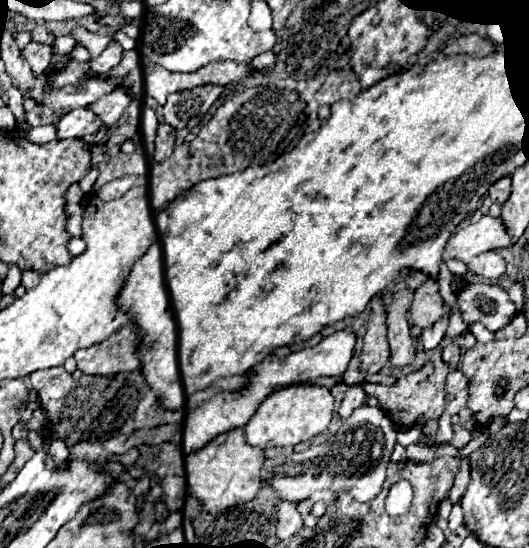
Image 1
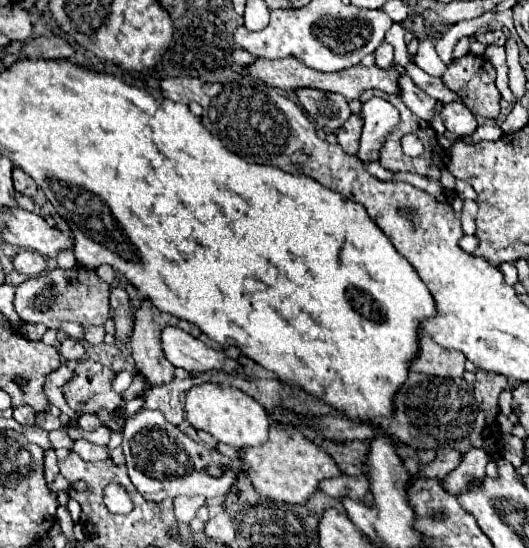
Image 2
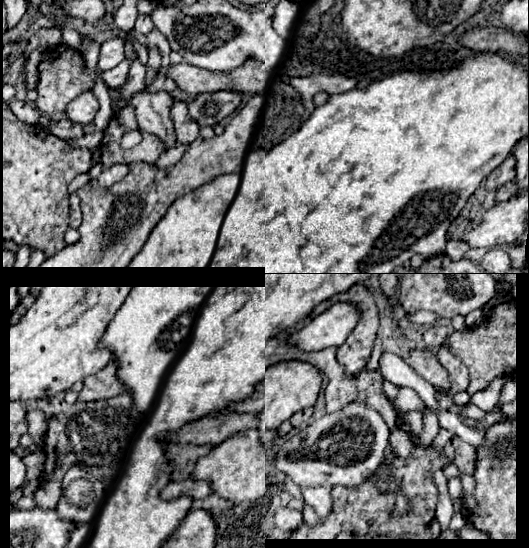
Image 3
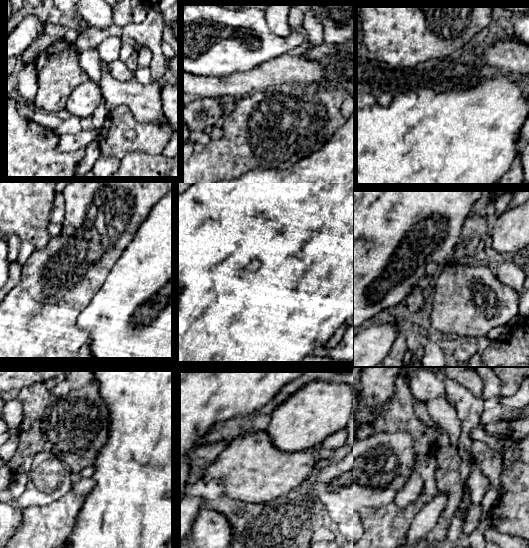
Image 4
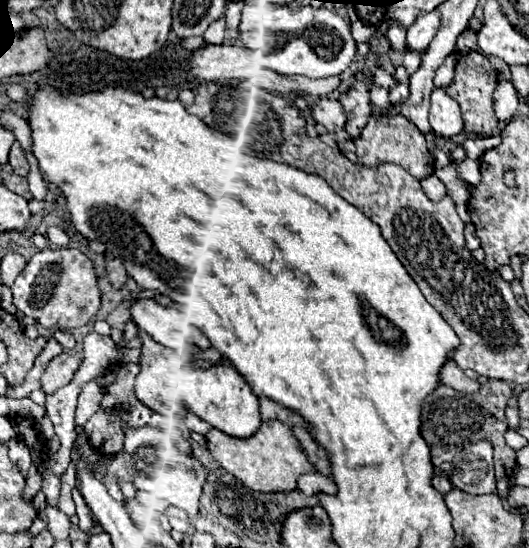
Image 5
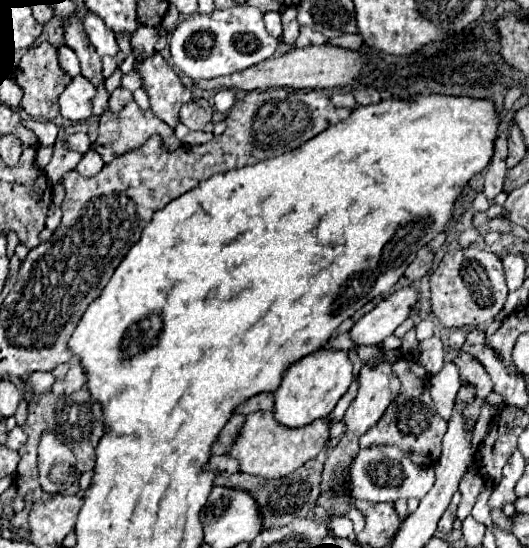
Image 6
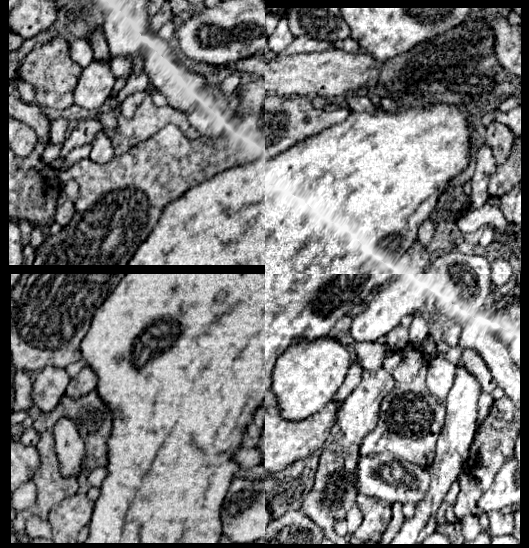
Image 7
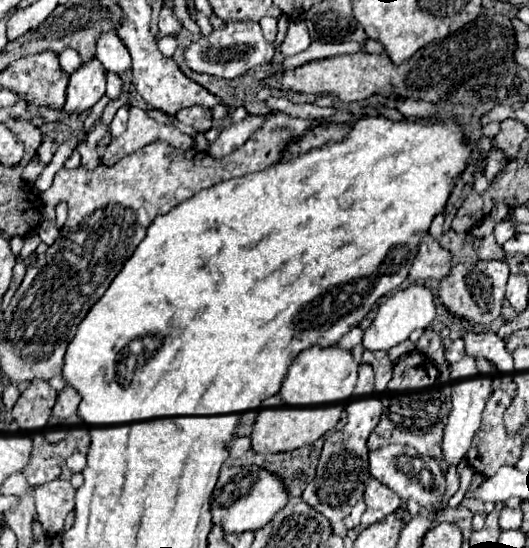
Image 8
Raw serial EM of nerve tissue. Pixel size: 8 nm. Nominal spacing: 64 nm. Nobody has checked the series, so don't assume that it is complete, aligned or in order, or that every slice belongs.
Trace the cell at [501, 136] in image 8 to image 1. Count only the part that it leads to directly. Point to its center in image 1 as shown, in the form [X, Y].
[500, 191]

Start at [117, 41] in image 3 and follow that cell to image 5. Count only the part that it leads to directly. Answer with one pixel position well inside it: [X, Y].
[411, 61]

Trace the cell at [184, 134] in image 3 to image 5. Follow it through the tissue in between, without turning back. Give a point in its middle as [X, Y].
[357, 105]

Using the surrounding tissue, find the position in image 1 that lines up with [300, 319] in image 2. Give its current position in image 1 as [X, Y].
[215, 320]

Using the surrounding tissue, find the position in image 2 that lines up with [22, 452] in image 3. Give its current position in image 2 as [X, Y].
[522, 433]

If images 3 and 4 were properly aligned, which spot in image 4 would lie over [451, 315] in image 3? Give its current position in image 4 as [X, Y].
[480, 333]

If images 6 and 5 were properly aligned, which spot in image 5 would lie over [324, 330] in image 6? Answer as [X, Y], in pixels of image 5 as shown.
[211, 333]

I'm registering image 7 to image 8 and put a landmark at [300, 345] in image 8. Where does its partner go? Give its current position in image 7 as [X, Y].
[294, 332]

